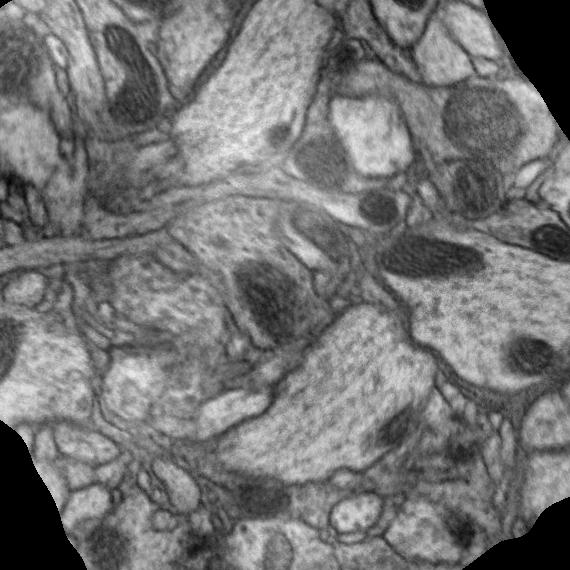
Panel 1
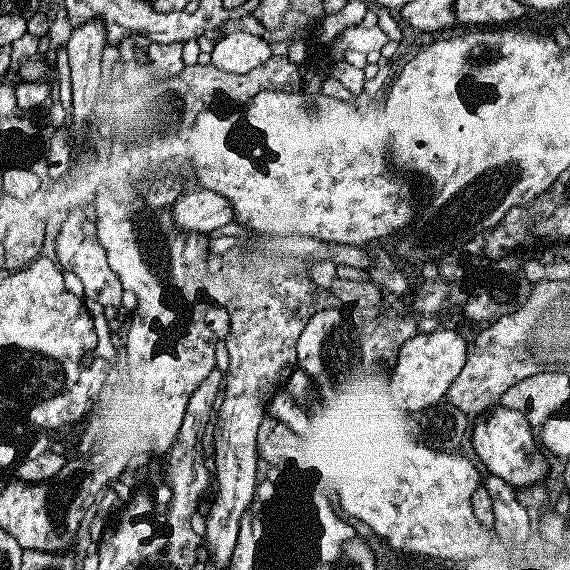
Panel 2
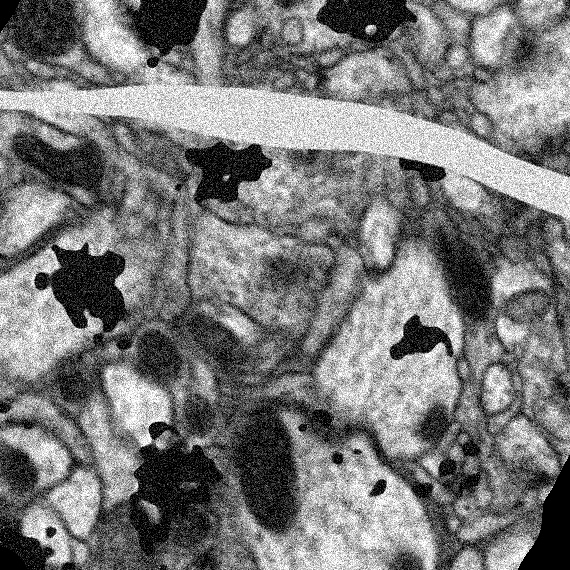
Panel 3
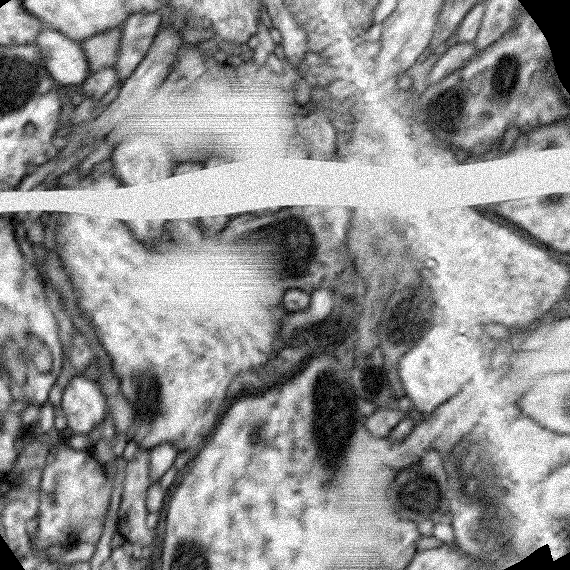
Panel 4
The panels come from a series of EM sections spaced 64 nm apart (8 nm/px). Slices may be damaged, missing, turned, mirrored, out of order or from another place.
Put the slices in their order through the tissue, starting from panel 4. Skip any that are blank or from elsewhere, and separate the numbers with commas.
4, 1, 3, 2

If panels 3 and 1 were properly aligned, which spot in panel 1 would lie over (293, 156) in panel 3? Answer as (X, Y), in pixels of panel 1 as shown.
(143, 330)

